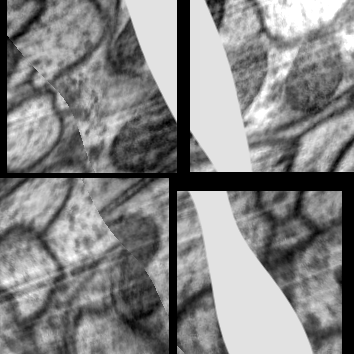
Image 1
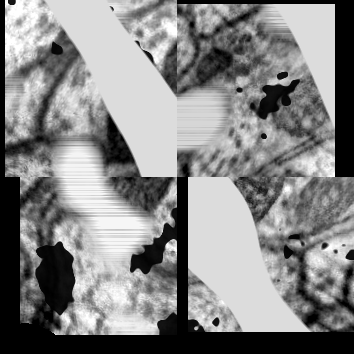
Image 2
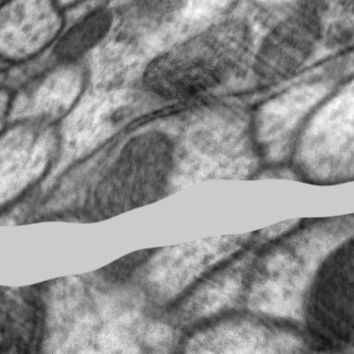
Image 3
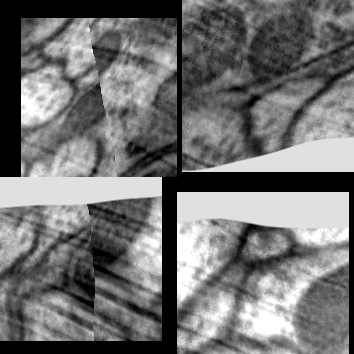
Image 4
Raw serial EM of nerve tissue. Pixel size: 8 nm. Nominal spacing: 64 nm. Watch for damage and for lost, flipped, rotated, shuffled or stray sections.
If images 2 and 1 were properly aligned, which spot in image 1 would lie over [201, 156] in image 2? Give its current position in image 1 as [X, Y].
[52, 240]

